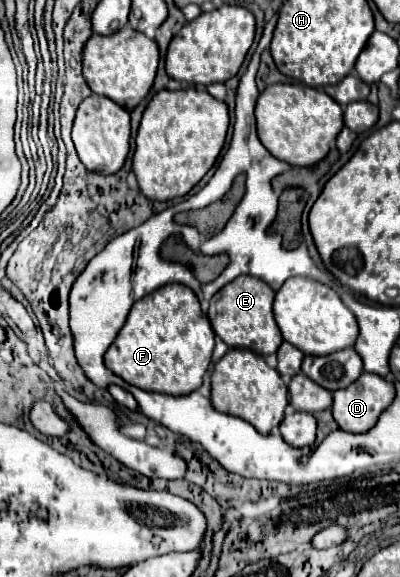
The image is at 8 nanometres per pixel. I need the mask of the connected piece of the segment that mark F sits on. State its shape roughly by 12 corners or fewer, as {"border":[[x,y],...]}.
{"border":[[196,294],[134,302],[104,360],[170,396],[202,386],[214,330]]}

